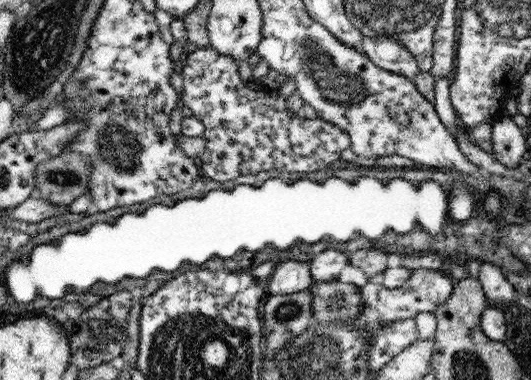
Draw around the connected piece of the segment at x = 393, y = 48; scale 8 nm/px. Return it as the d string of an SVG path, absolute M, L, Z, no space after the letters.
M365 38L361 42L359 52L367 55L376 67L398 73L411 80L421 71L418 61L408 48L392 38Z

